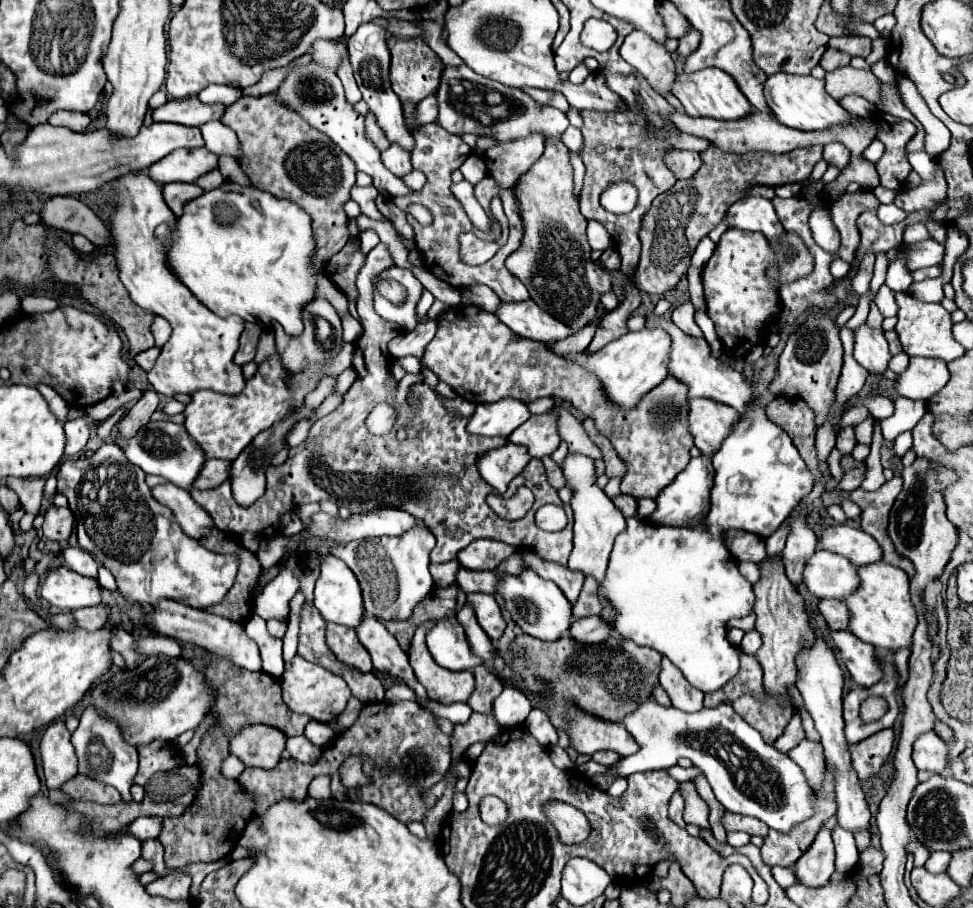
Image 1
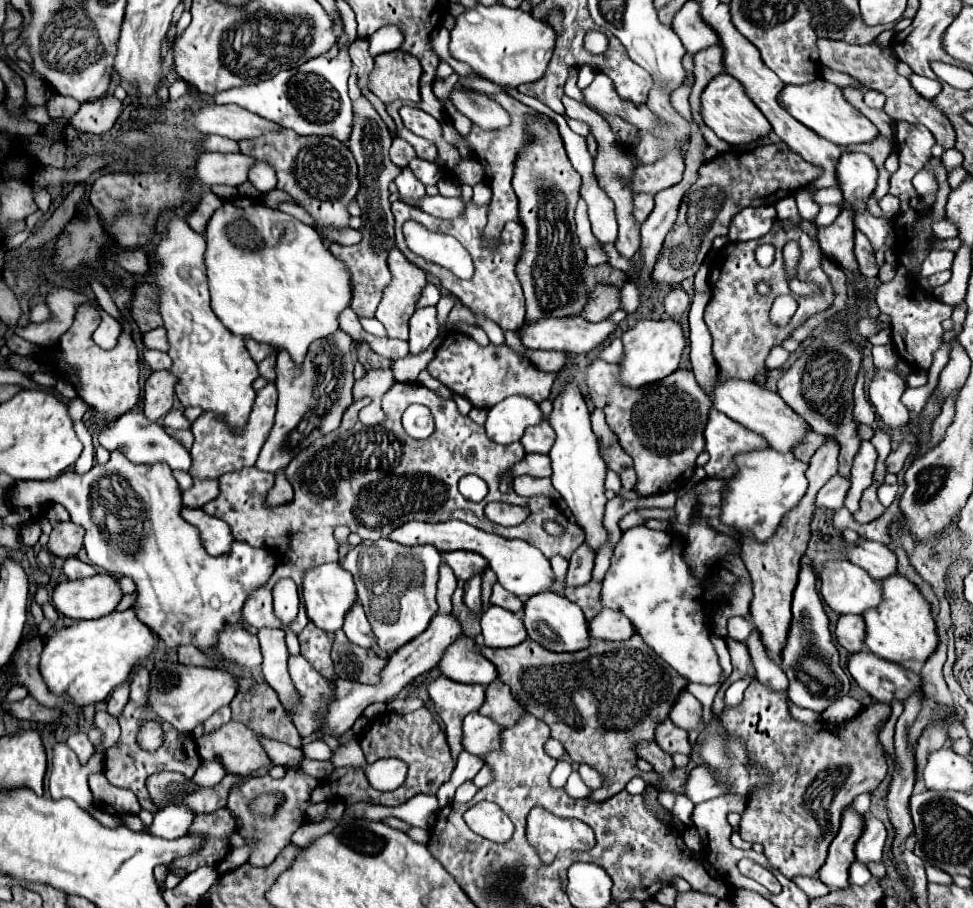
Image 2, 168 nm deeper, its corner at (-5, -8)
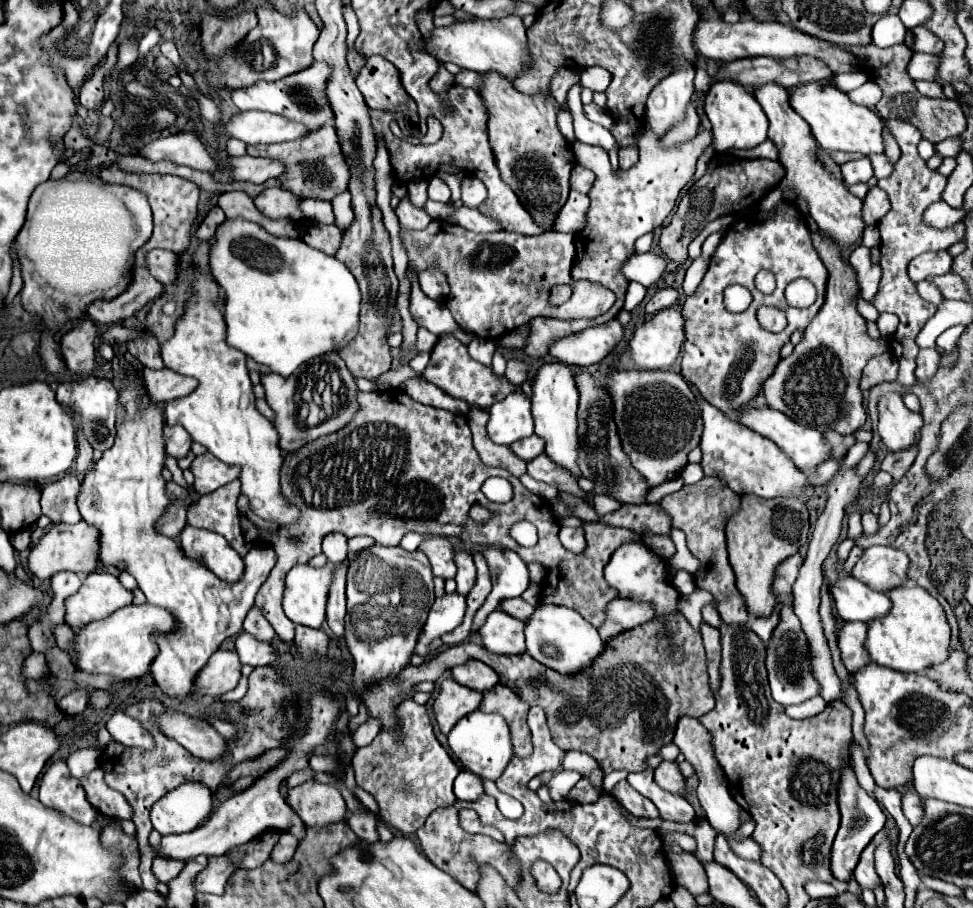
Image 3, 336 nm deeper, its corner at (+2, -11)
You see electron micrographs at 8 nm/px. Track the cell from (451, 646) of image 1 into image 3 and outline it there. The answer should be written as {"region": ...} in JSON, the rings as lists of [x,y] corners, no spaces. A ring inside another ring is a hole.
{"region":[[[470,660],[468,664],[452,668],[452,678],[458,684],[468,686],[468,688],[478,690],[478,692],[484,692],[484,690],[492,688],[498,682],[496,672],[480,660]]]}

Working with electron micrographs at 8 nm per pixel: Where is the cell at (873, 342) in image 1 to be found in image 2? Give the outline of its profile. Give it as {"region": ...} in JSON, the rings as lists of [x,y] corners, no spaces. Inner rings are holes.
{"region":[[[877,369],[875,379],[869,383],[869,401],[891,429],[901,429],[909,423],[909,409],[901,403],[905,389],[907,385],[893,371],[885,369]]]}

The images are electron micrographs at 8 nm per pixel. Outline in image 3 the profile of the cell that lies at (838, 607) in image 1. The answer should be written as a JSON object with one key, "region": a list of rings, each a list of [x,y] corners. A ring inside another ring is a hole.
{"region":[[[844,622],[840,628],[838,648],[842,654],[842,662],[846,664],[850,674],[854,674],[856,670],[860,670],[870,662],[868,652],[864,648],[866,630],[868,630],[868,624],[864,622]]]}

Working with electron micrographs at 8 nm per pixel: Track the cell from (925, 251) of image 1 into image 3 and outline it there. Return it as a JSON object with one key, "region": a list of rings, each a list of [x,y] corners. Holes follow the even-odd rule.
{"region":[[[944,250],[940,252],[924,252],[920,256],[916,256],[910,266],[908,266],[908,274],[914,282],[926,280],[928,276],[940,276],[940,274],[948,274],[952,270],[952,256]]]}

